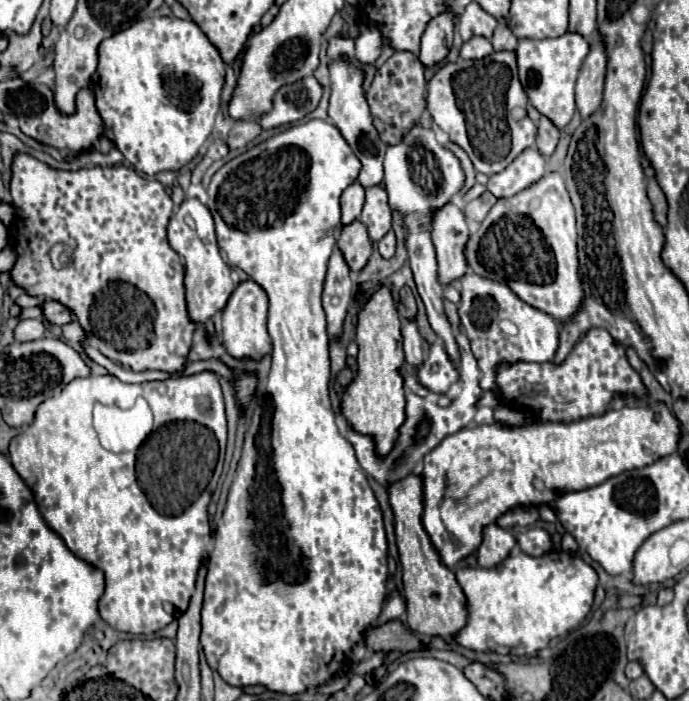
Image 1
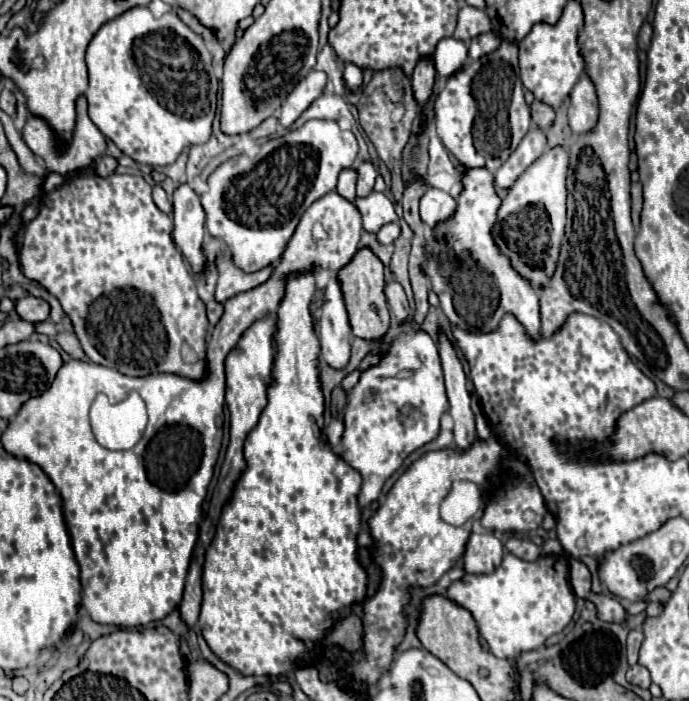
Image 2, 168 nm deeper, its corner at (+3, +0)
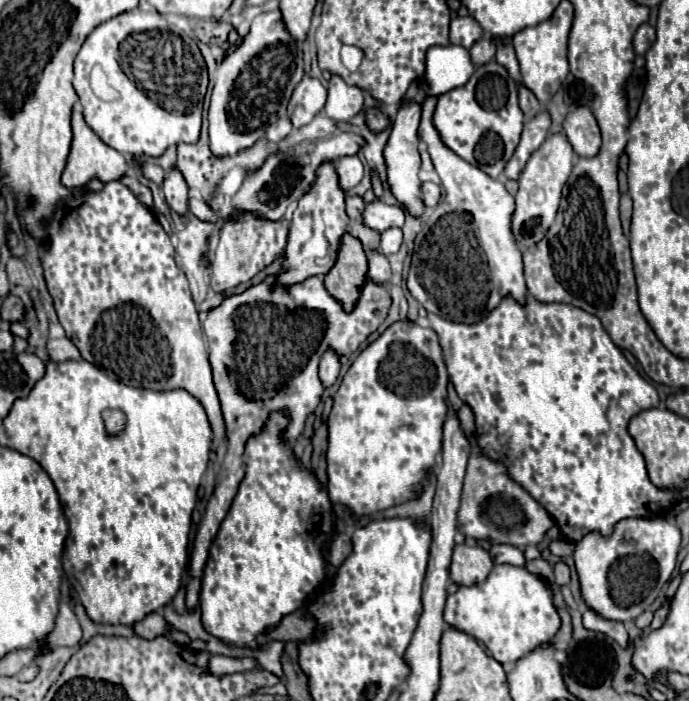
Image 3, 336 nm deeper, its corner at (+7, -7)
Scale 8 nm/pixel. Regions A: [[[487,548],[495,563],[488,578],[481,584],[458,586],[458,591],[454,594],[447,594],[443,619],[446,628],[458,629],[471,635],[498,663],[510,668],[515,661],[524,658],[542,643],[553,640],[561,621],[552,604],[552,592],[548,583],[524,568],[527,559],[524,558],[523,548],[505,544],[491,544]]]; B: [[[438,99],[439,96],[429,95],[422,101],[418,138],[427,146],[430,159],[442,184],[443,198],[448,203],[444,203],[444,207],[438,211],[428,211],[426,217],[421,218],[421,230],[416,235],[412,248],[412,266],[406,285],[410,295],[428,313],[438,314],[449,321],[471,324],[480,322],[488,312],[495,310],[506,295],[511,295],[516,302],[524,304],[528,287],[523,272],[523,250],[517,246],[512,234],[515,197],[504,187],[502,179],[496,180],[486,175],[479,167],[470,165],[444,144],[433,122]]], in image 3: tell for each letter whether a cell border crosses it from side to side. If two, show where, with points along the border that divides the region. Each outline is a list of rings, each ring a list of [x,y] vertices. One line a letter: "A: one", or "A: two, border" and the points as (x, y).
A: two, border (495, 564), (506, 563), (523, 566)
B: one

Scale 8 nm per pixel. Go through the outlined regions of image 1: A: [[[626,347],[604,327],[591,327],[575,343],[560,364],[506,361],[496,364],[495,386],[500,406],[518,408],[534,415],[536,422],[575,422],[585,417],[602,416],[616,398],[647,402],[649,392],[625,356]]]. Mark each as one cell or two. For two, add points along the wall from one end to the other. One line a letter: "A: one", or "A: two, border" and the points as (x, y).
A: one

